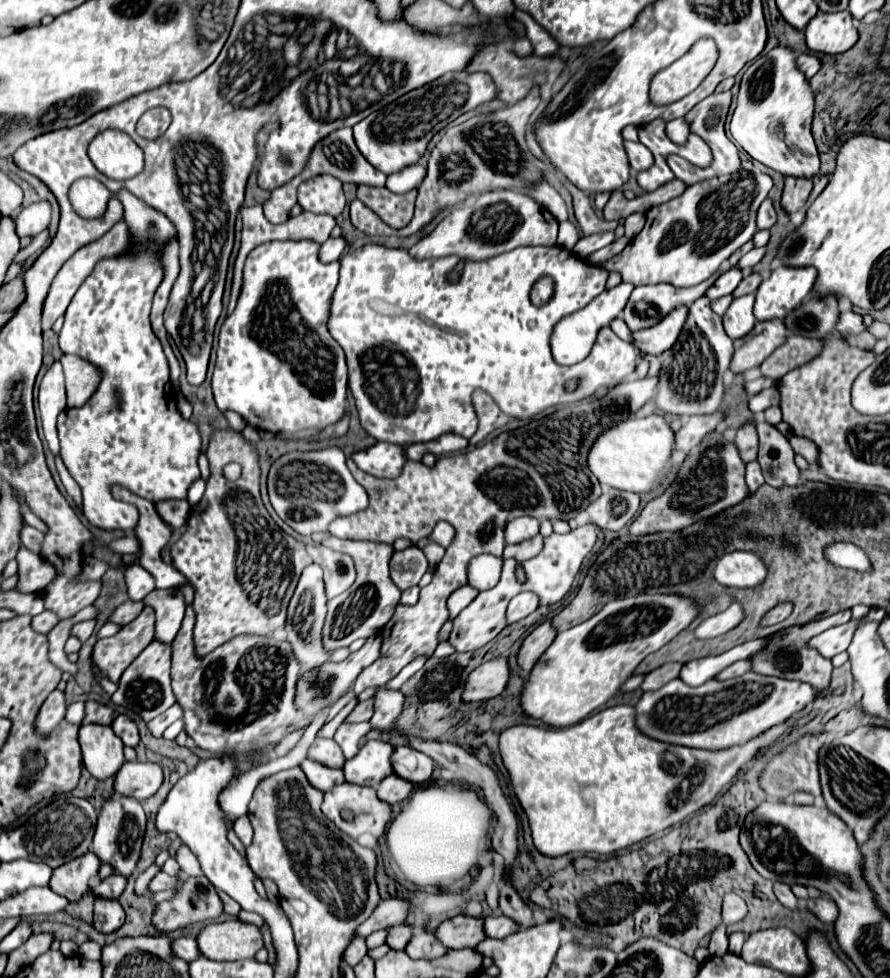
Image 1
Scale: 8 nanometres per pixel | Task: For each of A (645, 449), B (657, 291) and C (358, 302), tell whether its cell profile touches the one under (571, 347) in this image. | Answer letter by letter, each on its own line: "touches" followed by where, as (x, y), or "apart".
A: apart
B: touches (627, 301)
C: touches (593, 343)

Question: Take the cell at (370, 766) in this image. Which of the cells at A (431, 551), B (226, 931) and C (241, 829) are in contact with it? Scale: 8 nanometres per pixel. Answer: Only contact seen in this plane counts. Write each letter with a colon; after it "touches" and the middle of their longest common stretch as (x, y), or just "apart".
A: apart
B: apart
C: apart

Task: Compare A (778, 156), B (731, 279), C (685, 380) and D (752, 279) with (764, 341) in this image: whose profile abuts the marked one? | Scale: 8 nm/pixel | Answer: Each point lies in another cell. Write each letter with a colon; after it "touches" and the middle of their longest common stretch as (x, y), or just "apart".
A: apart
B: apart
C: touches (732, 356)
D: apart

